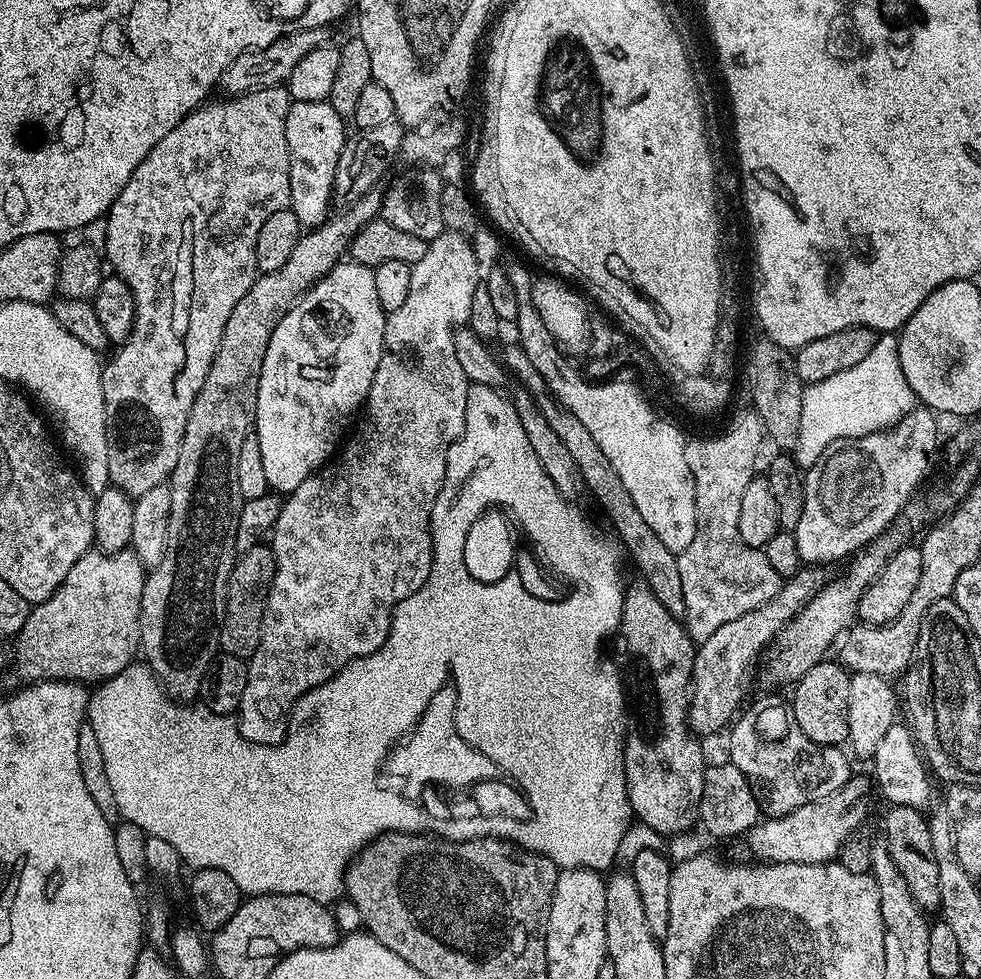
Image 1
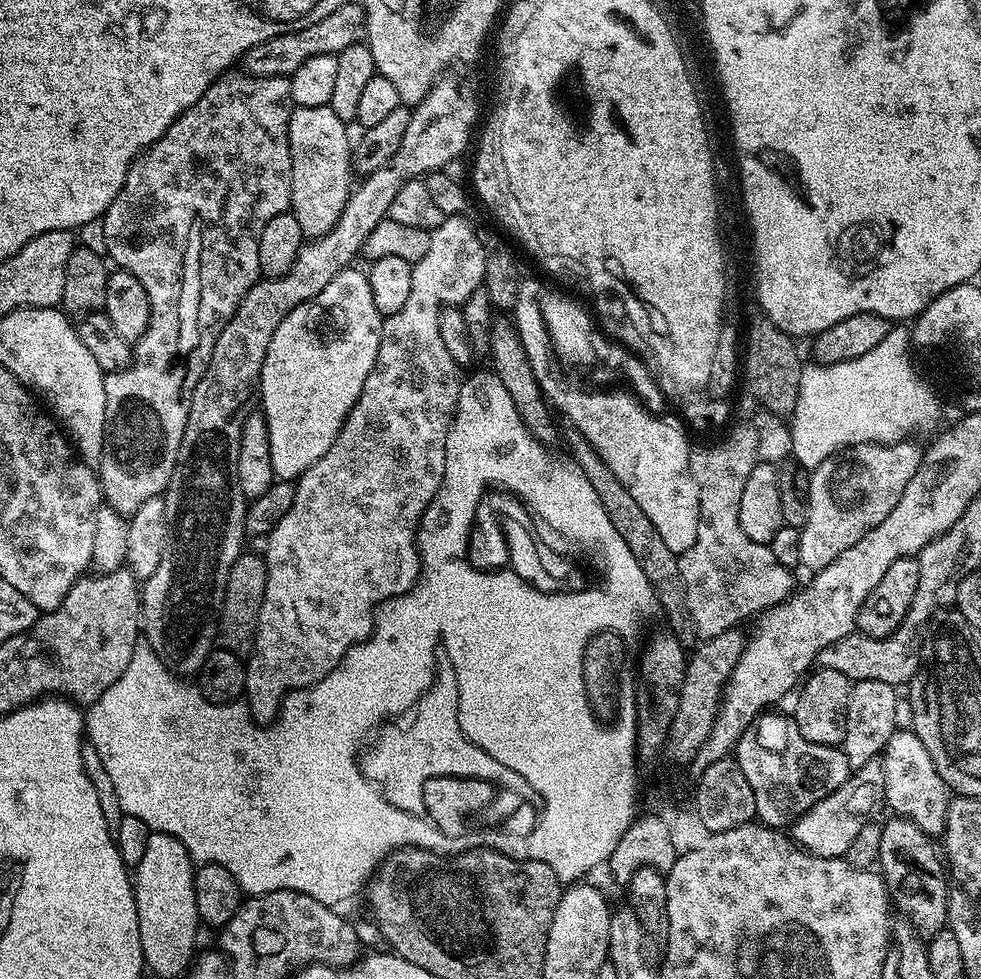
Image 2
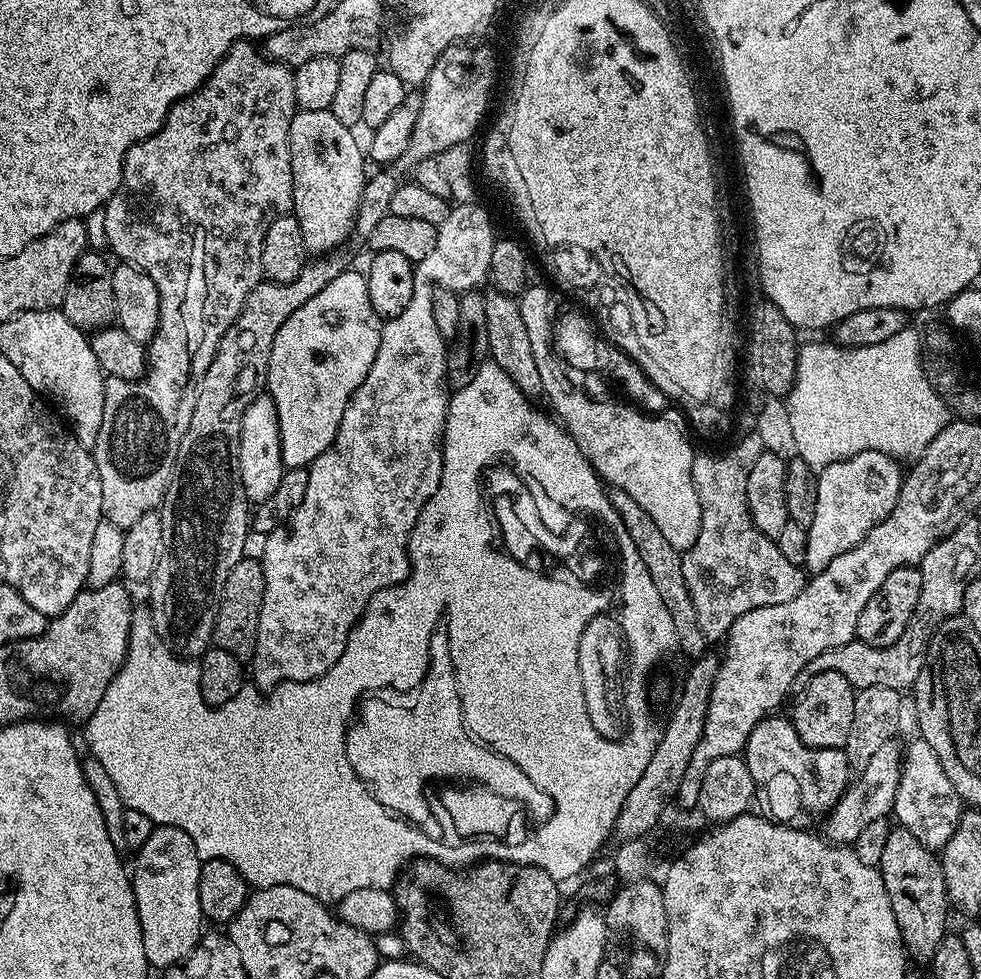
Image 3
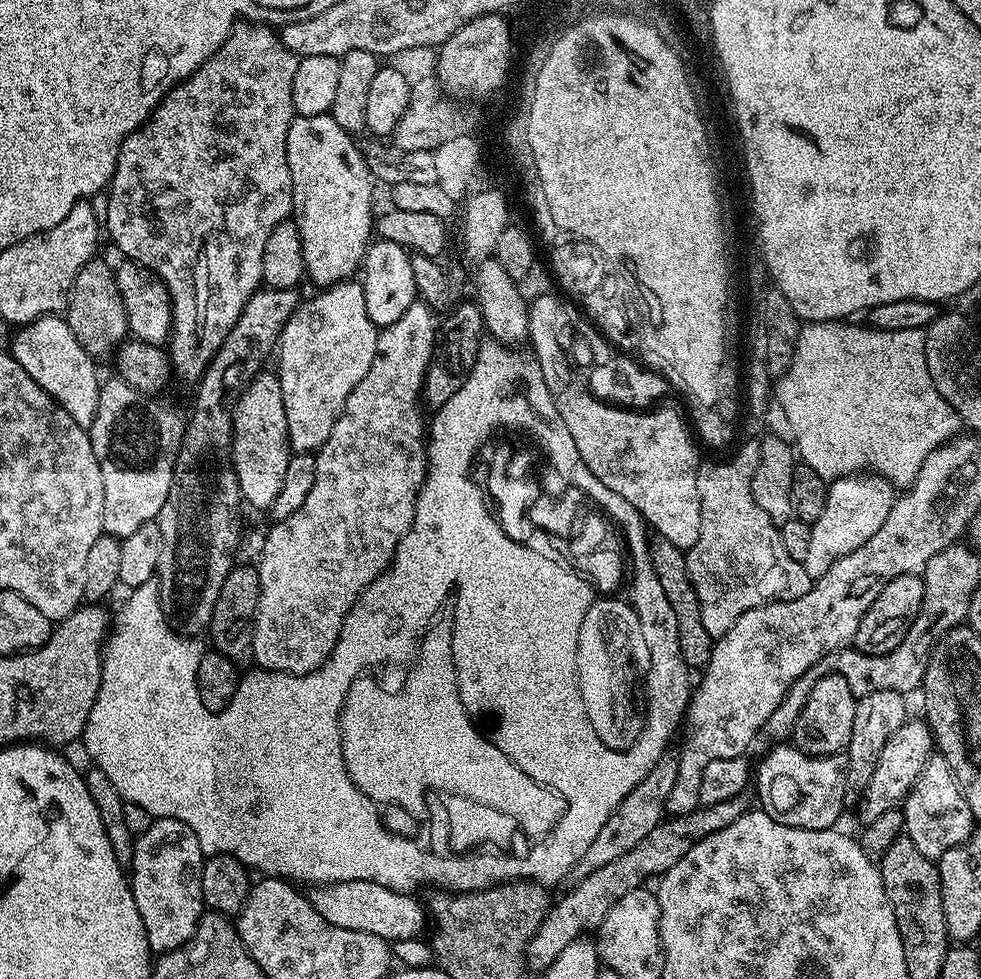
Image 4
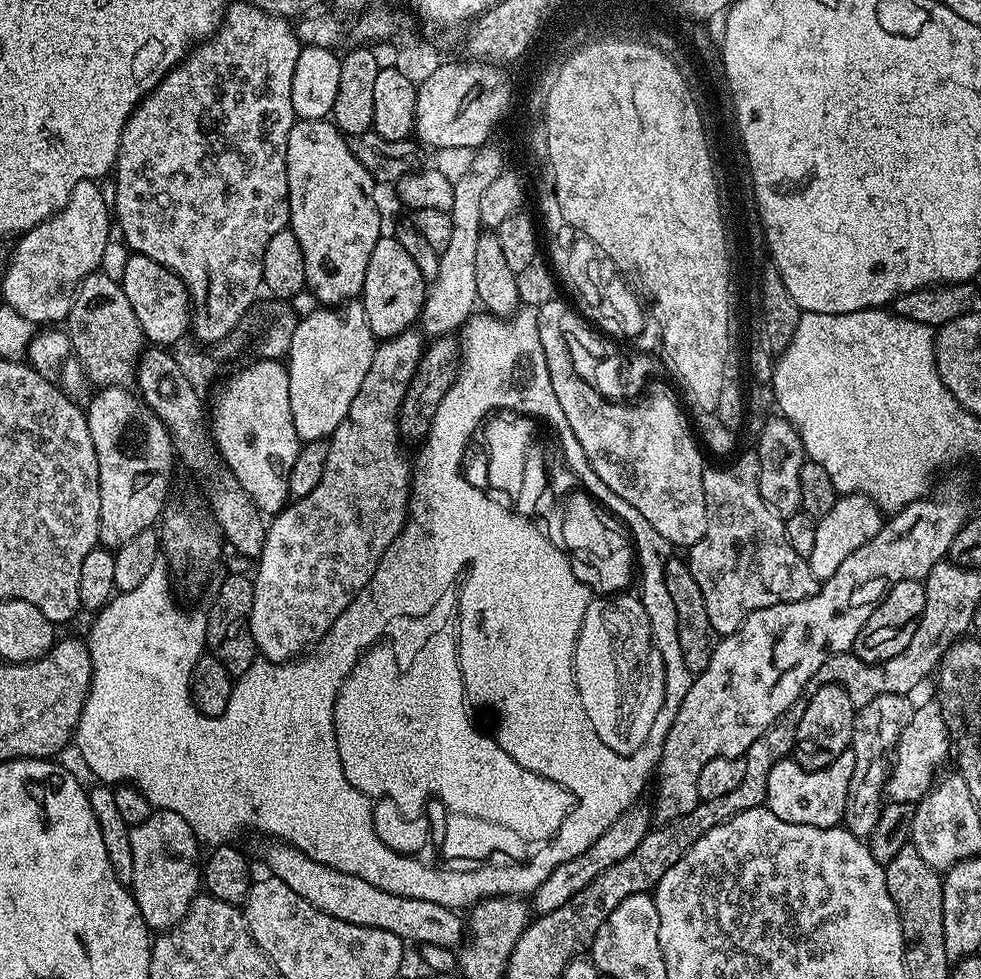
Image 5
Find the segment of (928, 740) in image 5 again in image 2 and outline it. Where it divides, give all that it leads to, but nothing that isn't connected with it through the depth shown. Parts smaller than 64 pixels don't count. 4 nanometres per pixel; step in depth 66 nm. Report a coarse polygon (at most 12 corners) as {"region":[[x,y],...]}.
{"region":[[884,765],[855,769],[791,825],[801,848],[847,857],[884,804]]}

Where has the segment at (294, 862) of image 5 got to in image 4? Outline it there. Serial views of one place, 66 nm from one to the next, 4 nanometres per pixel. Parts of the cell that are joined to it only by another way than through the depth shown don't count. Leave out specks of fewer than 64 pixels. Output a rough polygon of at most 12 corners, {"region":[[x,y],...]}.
{"region":[[378,882],[312,886],[308,901],[342,930],[393,942],[426,924],[415,895]]}

